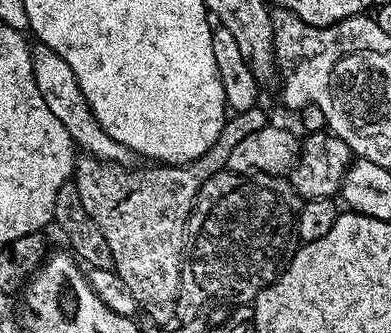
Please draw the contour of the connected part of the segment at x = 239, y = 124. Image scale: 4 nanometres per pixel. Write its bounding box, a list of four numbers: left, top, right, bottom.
[74,106,269,304]

